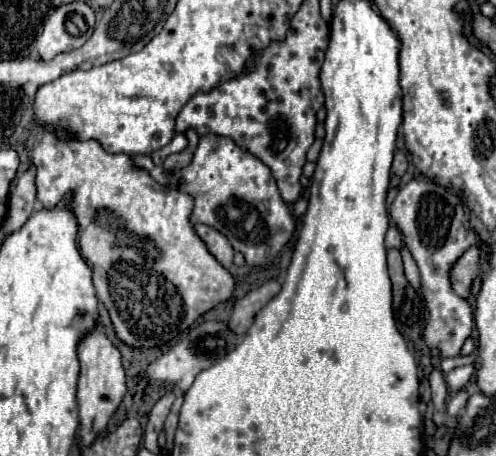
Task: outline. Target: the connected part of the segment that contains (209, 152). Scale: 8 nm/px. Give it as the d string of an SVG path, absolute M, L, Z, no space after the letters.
M214 134L200 138L192 164L176 174L184 180L180 190L194 198L192 224L202 222L222 232L234 250L244 254L250 268L270 266L280 250L292 240L296 222L278 194L270 168L256 160L256 156L240 150L232 140Z

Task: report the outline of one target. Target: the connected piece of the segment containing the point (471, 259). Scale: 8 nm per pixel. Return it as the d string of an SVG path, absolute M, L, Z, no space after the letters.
M472 246L452 268L452 286L454 292L462 298L470 296L472 284L480 276L480 254L480 248Z

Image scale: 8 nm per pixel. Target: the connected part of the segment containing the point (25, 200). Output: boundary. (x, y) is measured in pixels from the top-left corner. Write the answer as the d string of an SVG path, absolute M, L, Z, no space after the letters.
M28 168L28 172L22 174L22 178L16 182L16 188L10 194L8 200L8 218L4 222L4 232L12 234L16 228L20 228L28 216L34 212L36 204L36 186L34 186L34 168Z

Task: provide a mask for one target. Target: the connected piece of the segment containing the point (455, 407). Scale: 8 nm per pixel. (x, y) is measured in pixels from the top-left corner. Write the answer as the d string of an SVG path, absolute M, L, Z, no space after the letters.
M460 390L452 400L450 400L450 404L448 404L448 414L450 416L458 416L458 412L464 408L464 404L466 404L466 398L468 398L468 394L466 394L466 390Z

